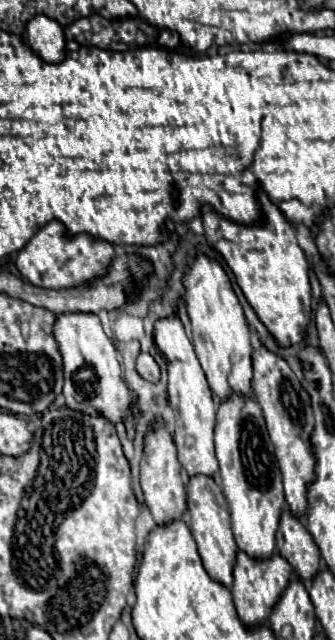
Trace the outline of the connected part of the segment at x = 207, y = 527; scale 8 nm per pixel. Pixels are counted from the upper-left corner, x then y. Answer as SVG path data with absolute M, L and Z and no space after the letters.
M194 476L190 478L188 484L188 514L190 514L190 530L192 536L198 544L198 554L202 558L202 564L206 568L206 572L210 574L212 580L220 582L226 588L232 588L234 582L234 564L236 564L236 542L234 542L234 534L232 534L232 524L230 524L230 512L228 512L228 504L222 496L222 490L218 486L218 482L214 478L206 478L206 476Z

